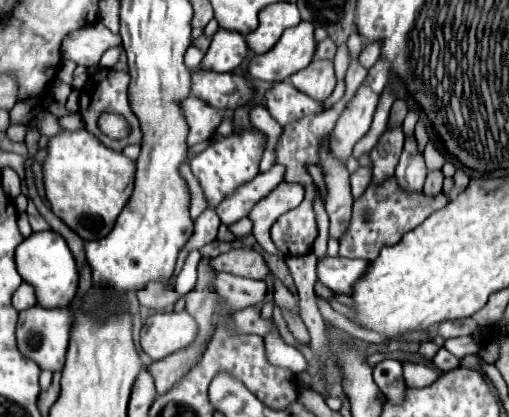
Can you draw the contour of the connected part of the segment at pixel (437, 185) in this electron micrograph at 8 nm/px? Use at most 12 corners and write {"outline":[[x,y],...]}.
{"outline":[[442,170],[428,172],[424,192],[442,190]]}

